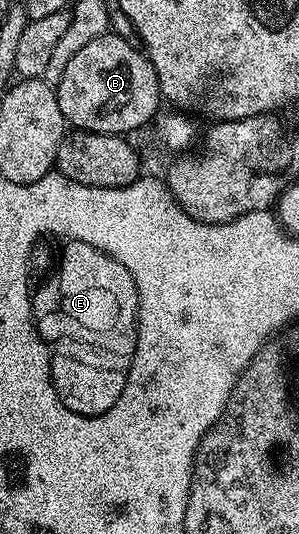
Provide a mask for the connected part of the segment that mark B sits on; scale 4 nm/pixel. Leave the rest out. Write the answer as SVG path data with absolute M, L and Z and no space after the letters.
M114 34L88 41L68 61L68 69L64 69L56 90L60 113L71 128L126 137L131 134L129 131L140 130L154 114L159 114L158 103L163 102L163 97L156 69L145 50L134 48L124 36Z

